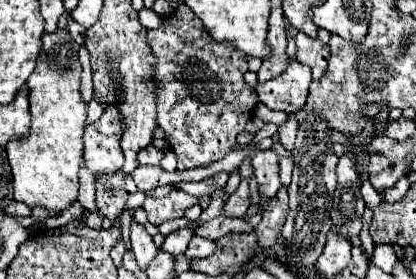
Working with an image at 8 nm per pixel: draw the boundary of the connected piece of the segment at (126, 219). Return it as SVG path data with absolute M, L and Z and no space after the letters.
M124 209L120 215L121 219L121 231L122 231L122 240L125 245L126 251L131 249L130 242L130 226L132 222L132 217L128 212L128 209Z

